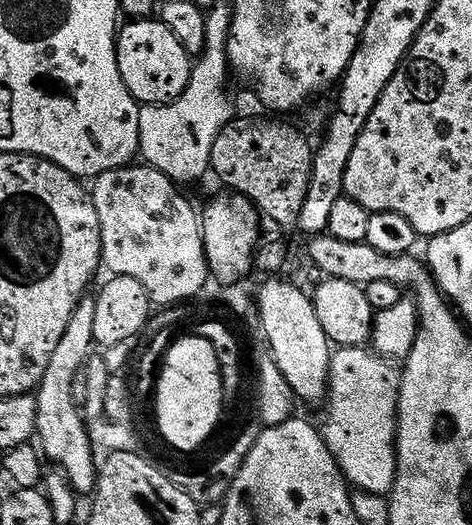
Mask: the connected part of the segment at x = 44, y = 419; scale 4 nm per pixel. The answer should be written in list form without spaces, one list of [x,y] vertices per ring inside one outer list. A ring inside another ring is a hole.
[[[85,292],[80,295],[80,299],[76,302],[74,312],[70,316],[70,320],[66,320],[66,328],[62,331],[62,336],[58,340],[58,345],[54,347],[54,353],[50,355],[50,364],[46,364],[46,372],[42,372],[42,380],[36,387],[34,393],[36,395],[36,429],[35,437],[40,437],[38,441],[39,449],[42,451],[43,457],[53,462],[55,469],[63,474],[65,480],[71,485],[72,489],[77,492],[83,490],[91,491],[96,485],[96,476],[98,473],[98,458],[92,455],[92,438],[88,435],[86,419],[82,413],[81,407],[72,398],[72,385],[74,380],[81,373],[82,367],[88,360],[88,355],[93,353],[94,343],[94,304],[95,297],[91,293]]]

